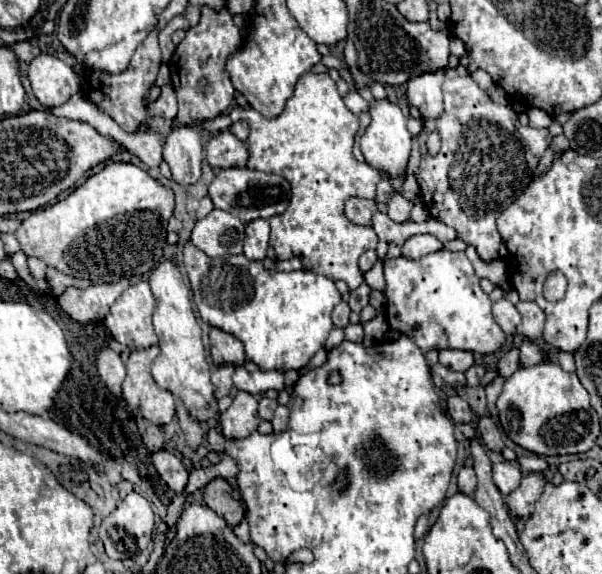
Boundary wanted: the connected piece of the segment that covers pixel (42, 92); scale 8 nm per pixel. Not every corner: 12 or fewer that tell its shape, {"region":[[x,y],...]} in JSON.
{"region":[[52,54],[28,64],[34,96],[46,108],[80,90],[80,76]]}

